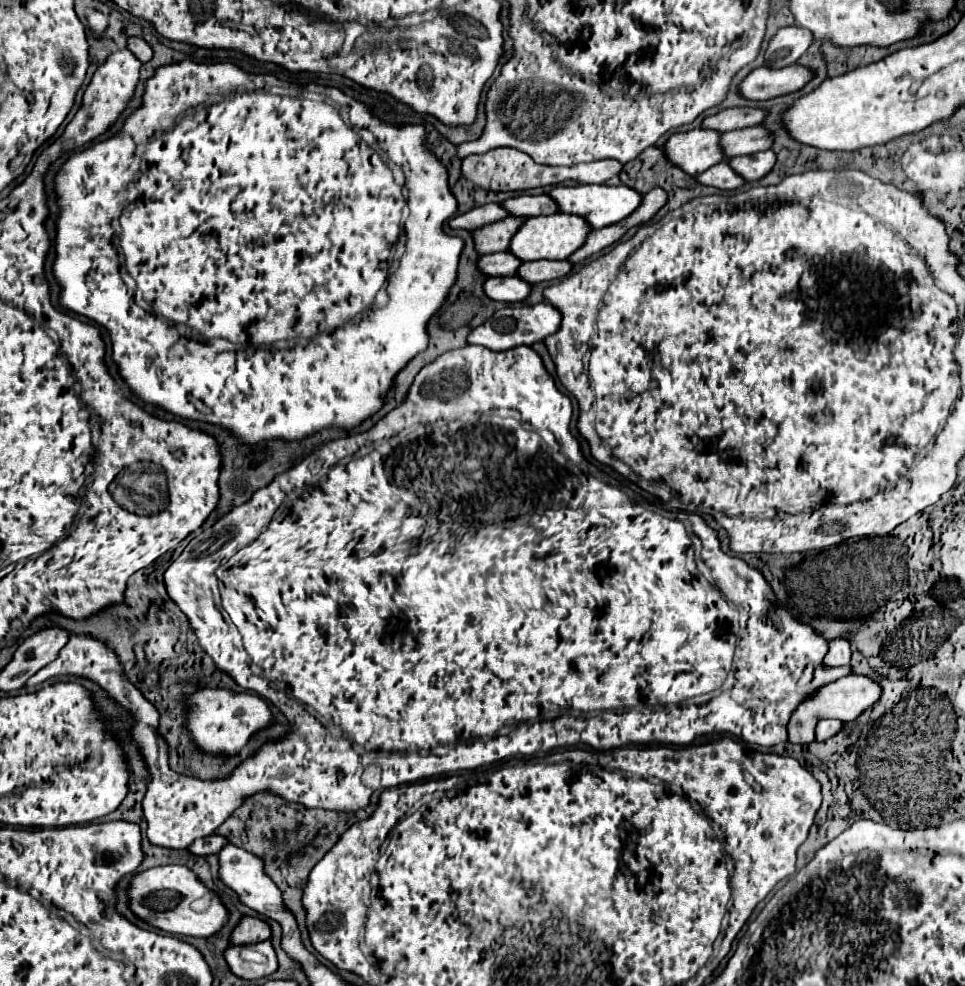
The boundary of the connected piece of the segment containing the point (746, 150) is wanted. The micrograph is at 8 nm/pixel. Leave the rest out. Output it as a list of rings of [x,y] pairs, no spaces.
[[[753,125],[737,131],[727,131],[721,135],[721,147],[725,149],[727,159],[735,155],[753,155],[759,151],[771,149],[775,137],[763,127],[763,125]]]

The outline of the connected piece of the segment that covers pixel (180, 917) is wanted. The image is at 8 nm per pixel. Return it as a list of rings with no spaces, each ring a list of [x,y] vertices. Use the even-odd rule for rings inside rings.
[[[165,865],[165,867],[153,867],[147,871],[141,871],[133,877],[129,899],[131,909],[135,915],[139,915],[143,921],[147,921],[153,927],[159,927],[167,933],[175,935],[193,935],[193,937],[211,937],[229,921],[227,907],[217,899],[211,903],[211,907],[203,913],[195,913],[191,909],[191,901],[203,897],[203,891],[209,891],[201,879],[183,865]]]

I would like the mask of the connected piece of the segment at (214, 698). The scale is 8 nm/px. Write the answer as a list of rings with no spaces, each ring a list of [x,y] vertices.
[[[201,689],[189,697],[187,707],[191,711],[189,729],[195,739],[195,745],[201,751],[209,753],[235,755],[255,731],[271,723],[271,711],[267,703],[261,697],[247,693],[233,693],[225,689]]]

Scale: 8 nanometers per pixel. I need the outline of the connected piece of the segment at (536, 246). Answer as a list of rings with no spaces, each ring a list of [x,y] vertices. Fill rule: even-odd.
[[[555,213],[555,215],[545,215],[545,217],[531,217],[527,219],[521,229],[515,233],[511,239],[509,251],[517,255],[521,261],[537,261],[537,259],[567,259],[573,255],[579,247],[583,247],[585,237],[589,235],[591,227],[581,219],[579,215],[565,215],[565,213]]]

